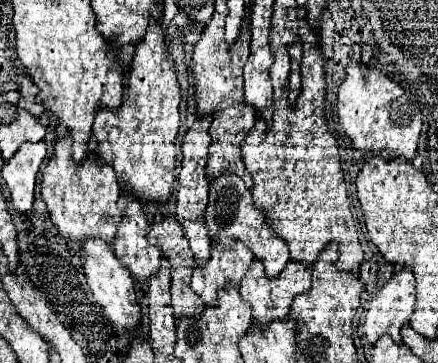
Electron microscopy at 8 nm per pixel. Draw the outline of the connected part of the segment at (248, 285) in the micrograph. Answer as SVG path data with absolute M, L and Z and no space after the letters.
M253 260L251 268L247 270L241 286L239 286L239 292L241 292L241 298L245 302L251 304L253 308L253 324L255 326L269 326L269 322L273 320L285 320L285 316L289 314L289 308L291 308L291 302L297 294L303 294L311 288L311 272L301 266L301 264L295 264L295 262L289 262L285 266L285 270L277 276L277 278L267 278L265 272L263 272L263 266L259 260Z

